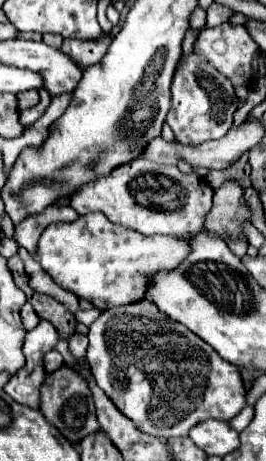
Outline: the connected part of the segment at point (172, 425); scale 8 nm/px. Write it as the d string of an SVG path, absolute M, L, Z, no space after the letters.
M144 301L100 311L100 317L90 325L88 339L90 343L86 359L98 387L114 401L120 411L124 411L126 417L134 421L138 429L148 435L160 439L184 437L188 435L188 429L192 425L204 419L228 421L246 405L246 387L242 383L238 367L222 359L208 343L204 343L184 325L172 321L168 315L154 309L148 309L146 313Z

